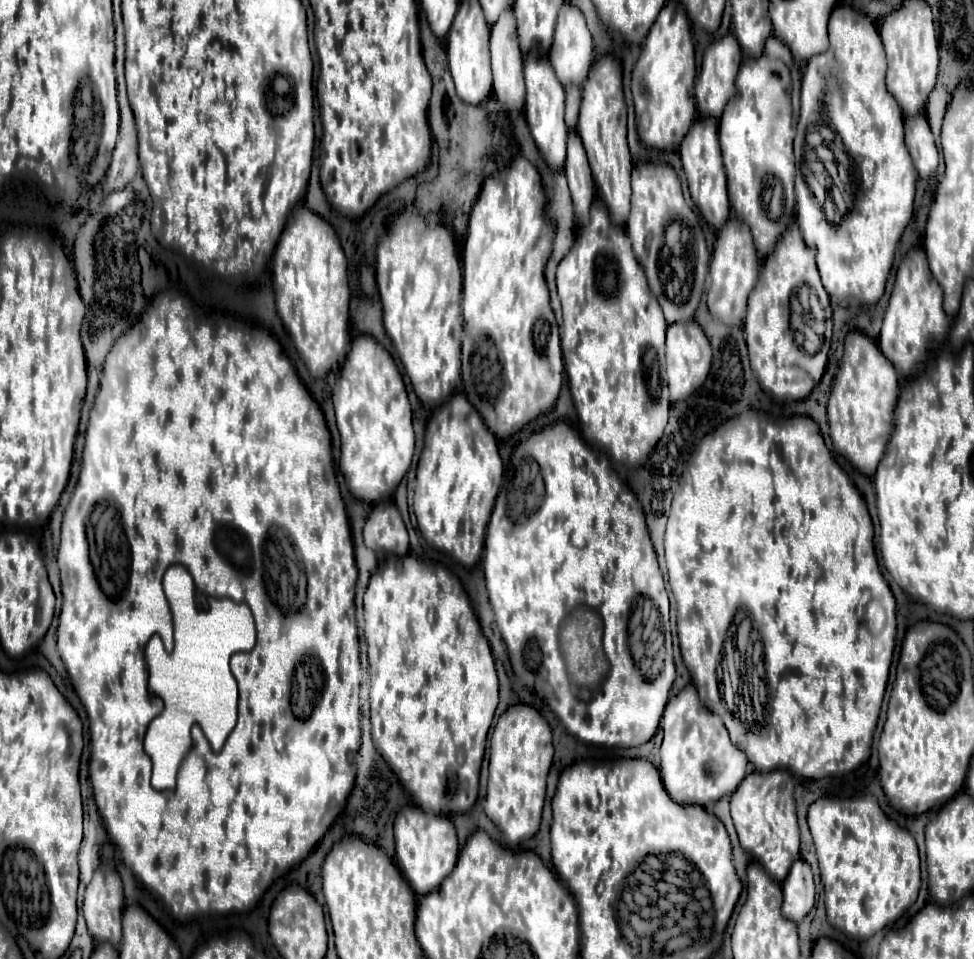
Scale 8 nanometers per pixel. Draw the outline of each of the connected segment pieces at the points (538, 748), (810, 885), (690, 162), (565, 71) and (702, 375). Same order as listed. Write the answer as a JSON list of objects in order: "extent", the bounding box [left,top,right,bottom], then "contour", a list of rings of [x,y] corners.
[{"extent":[484,704,552,848],"contour":[[[528,704],[508,706],[508,710],[498,718],[490,740],[490,776],[484,812],[502,830],[504,842],[510,848],[516,848],[540,828],[546,776],[552,766],[552,756],[552,728],[544,716]]]},{"extent":[782,858,814,922],"contour":[[[798,858],[792,868],[790,876],[782,882],[784,890],[784,902],[782,902],[782,914],[794,922],[800,922],[814,906],[814,878],[812,868],[806,860]]]},{"extent":[680,120,730,228],"contour":[[[694,120],[694,128],[686,134],[686,140],[680,144],[680,158],[686,170],[690,194],[706,218],[708,226],[722,228],[730,216],[730,202],[726,192],[726,172],[722,168],[722,150],[718,148],[718,122],[716,120]]]},{"extent":[550,4,594,86],"contour":[[[562,4],[560,14],[558,14],[558,22],[556,22],[556,32],[554,32],[554,42],[550,46],[550,62],[556,70],[558,80],[566,86],[566,84],[574,84],[580,86],[586,80],[586,74],[590,70],[594,58],[594,42],[592,36],[586,28],[586,20],[584,14],[578,6],[574,4]]]},{"extent":[666,320,712,402],"contour":[[[688,320],[686,324],[670,324],[666,332],[666,374],[668,374],[668,386],[670,386],[670,398],[674,402],[688,398],[694,390],[702,386],[710,372],[712,364],[712,348],[706,340],[706,334],[702,332],[702,326],[694,320]]]}]

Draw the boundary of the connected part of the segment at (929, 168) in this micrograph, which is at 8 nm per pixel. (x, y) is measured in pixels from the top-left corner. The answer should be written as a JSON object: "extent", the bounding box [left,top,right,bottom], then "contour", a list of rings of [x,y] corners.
{"extent":[904,114,938,178],"contour":[[[922,114],[904,118],[904,138],[916,172],[922,178],[930,176],[938,166],[938,150],[930,126]]]}

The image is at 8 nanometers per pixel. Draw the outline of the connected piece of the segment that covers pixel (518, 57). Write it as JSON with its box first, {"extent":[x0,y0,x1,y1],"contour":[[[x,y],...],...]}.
{"extent":[490,4,524,110],"contour":[[[514,4],[502,12],[498,24],[490,32],[490,54],[492,54],[492,76],[494,76],[494,98],[498,98],[508,110],[524,108],[524,74],[522,74],[522,50],[518,48],[518,28],[514,24]]]}

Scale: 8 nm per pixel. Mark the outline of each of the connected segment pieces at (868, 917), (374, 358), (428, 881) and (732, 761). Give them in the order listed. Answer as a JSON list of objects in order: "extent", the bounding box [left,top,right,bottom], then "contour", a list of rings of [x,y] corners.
[{"extent":[808,796,920,940],"contour":[[[822,796],[808,810],[808,826],[820,862],[828,922],[834,928],[866,940],[916,902],[920,890],[916,840],[882,812],[876,796],[844,800]]]},{"extent":[332,334,414,504],"contour":[[[360,334],[350,342],[350,352],[346,354],[332,392],[332,402],[342,440],[340,472],[352,494],[372,504],[390,500],[410,468],[414,456],[414,430],[404,380],[390,352],[376,338]]]},{"extent":[394,806,458,894],"contour":[[[406,806],[398,812],[394,822],[396,838],[396,864],[406,876],[416,894],[428,894],[452,872],[458,858],[458,836],[452,820],[444,816],[430,816],[418,806]]]},{"extent":[660,684,748,806],"contour":[[[694,684],[682,688],[674,702],[666,704],[662,730],[664,742],[660,746],[660,776],[674,802],[708,806],[722,796],[732,794],[748,774],[746,754],[730,742],[722,718],[702,706]]]}]

